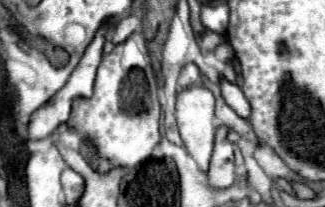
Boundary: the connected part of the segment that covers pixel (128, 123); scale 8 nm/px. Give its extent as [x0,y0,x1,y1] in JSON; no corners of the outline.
[67,32,159,166]

